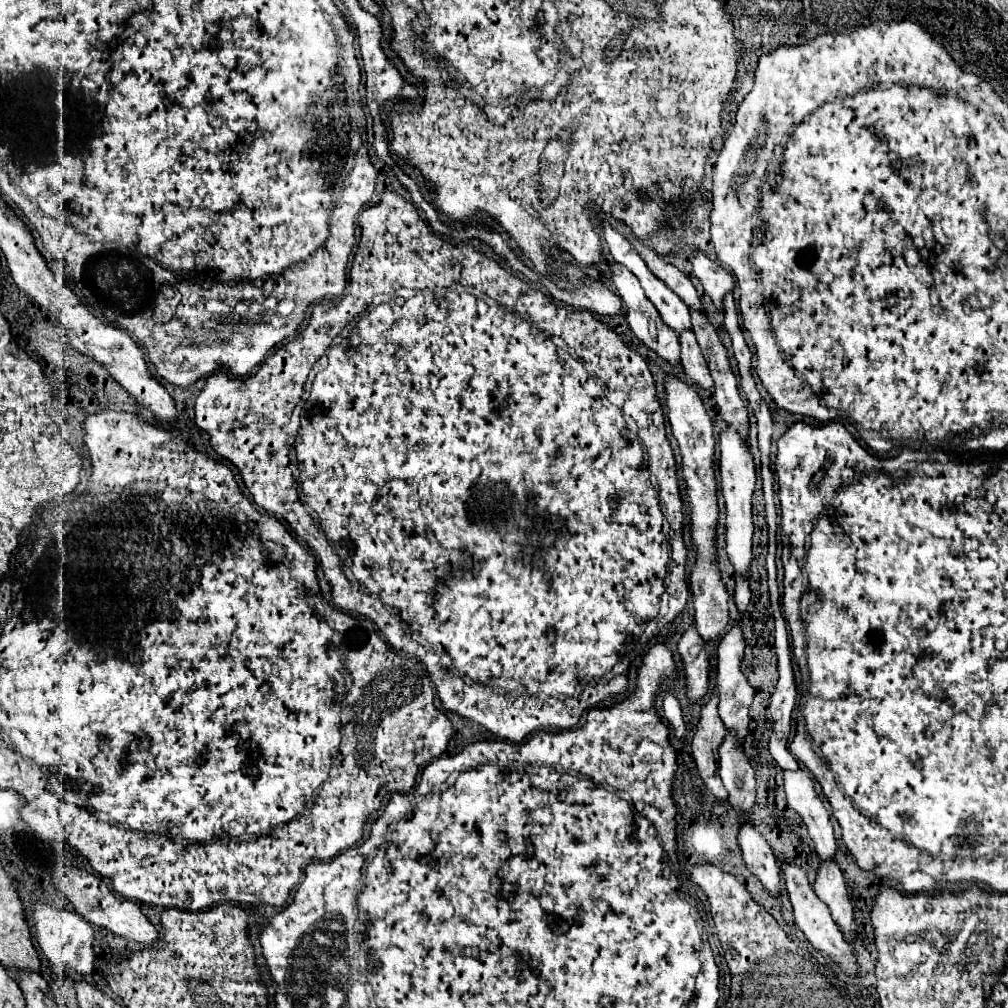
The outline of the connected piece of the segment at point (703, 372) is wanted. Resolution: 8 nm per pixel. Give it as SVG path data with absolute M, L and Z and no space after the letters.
M685 332L679 336L679 344L681 344L681 366L683 372L701 388L711 388L713 386L713 378L707 370L707 362L699 350L697 338L693 332Z

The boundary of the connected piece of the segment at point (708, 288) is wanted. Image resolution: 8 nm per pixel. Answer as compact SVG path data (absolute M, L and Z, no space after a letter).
M697 254L693 260L693 274L699 278L699 282L703 284L705 292L709 294L709 298L713 300L717 310L723 310L723 300L725 294L733 292L735 288L735 280L733 276L721 268L719 264L713 264L713 260L709 260L705 254Z

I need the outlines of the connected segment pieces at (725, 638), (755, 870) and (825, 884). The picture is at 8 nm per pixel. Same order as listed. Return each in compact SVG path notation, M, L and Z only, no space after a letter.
M735 622L719 640L719 654L717 654L717 688L719 688L719 716L725 722L727 728L735 728L739 740L747 736L747 724L749 724L749 706L753 700L755 690L749 686L743 670L741 670L741 660L743 660L743 632L741 632L741 622Z
M741 822L737 842L743 854L745 866L751 870L753 876L761 880L761 884L769 890L769 894L777 898L779 896L779 866L771 846L765 842L765 838L757 832L757 828L751 822Z
M835 860L819 864L817 878L813 882L813 890L829 906L831 916L839 924L839 928L843 930L845 938L851 940L853 928L857 928L857 924L853 920L853 906L847 896L843 874L841 874Z

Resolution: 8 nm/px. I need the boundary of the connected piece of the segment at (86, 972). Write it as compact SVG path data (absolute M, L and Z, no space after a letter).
M39 902L33 906L31 920L33 920L35 930L37 930L37 944L43 950L45 958L49 962L53 962L55 966L73 968L89 984L95 986L95 980L93 980L95 952L93 952L93 928L91 928L91 924L67 908L51 908L51 906L39 904Z

